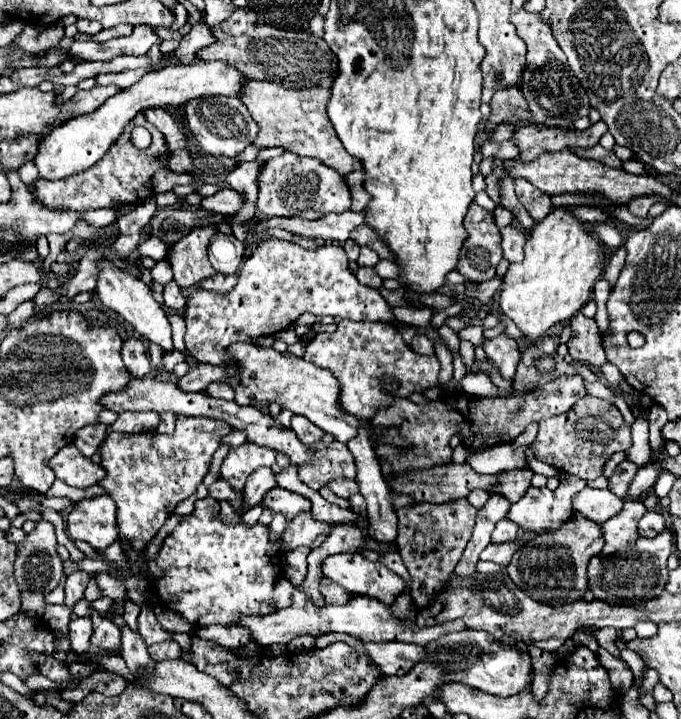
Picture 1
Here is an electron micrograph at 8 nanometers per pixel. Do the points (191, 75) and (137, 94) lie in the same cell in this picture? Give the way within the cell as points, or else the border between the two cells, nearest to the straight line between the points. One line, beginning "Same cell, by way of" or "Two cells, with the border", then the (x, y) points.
Same cell, by way of (164, 82)

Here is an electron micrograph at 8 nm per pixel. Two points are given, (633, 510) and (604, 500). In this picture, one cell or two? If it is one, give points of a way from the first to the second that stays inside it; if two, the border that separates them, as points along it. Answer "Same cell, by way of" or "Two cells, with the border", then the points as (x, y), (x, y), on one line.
Two cells, with the border (600, 525), (607, 522), (609, 518), (614, 518), (617, 514), (619, 514), (619, 512), (623, 509), (625, 500)

